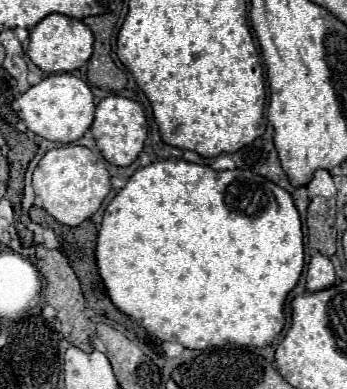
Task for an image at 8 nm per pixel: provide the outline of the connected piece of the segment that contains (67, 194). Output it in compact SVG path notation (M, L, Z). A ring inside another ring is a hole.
M82 145L50 149L34 169L34 205L50 213L58 223L76 227L92 217L110 193L110 173L104 161Z

